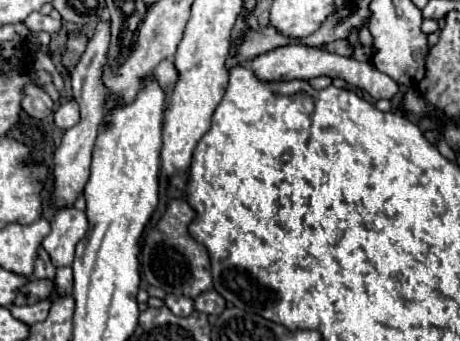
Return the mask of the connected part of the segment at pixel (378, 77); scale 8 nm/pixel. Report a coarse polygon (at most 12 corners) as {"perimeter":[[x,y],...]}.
{"perimeter":[[303,44],[251,62],[259,80],[343,78],[375,100],[399,84],[369,62]]}

